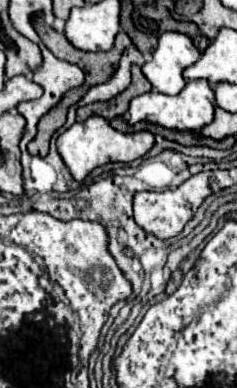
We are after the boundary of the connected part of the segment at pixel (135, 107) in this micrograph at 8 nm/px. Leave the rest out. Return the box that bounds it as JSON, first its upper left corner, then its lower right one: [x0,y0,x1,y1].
[128,80,214,130]

